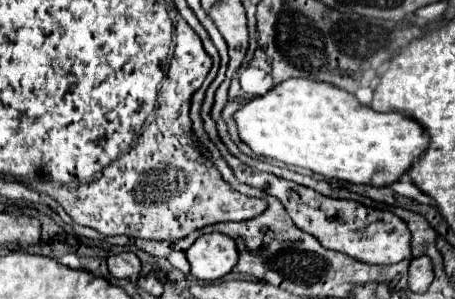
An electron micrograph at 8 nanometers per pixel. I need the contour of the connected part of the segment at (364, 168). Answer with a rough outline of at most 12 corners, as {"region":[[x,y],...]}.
{"region":[[280,82],[234,118],[254,154],[394,184],[430,144],[342,88]]}

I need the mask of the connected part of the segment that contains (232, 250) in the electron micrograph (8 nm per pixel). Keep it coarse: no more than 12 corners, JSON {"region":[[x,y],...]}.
{"region":[[202,234],[186,250],[192,276],[226,276],[238,262],[236,242]]}

